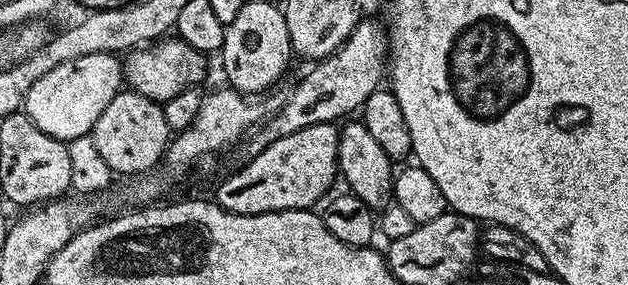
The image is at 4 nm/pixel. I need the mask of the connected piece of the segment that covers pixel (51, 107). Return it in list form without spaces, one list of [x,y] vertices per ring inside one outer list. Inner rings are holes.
[[[103,52],[102,54],[82,54],[74,62],[62,62],[49,70],[43,78],[38,78],[24,99],[22,110],[50,138],[65,142],[89,135],[92,127],[102,118],[102,110],[122,90],[124,65],[119,55]]]

